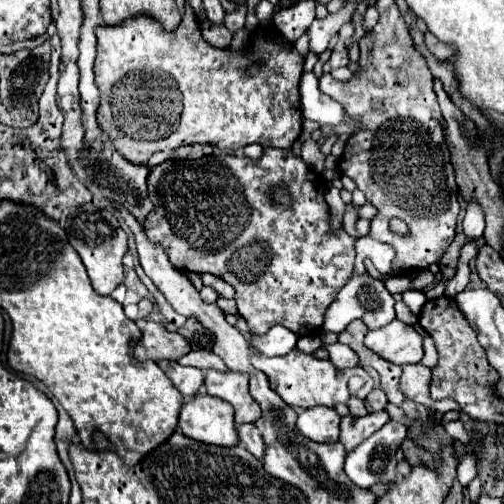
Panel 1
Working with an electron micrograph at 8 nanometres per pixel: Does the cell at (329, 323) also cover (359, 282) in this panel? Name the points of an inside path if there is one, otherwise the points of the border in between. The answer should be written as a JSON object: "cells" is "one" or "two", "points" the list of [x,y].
{"cells":"one","points":[[345,301]]}

